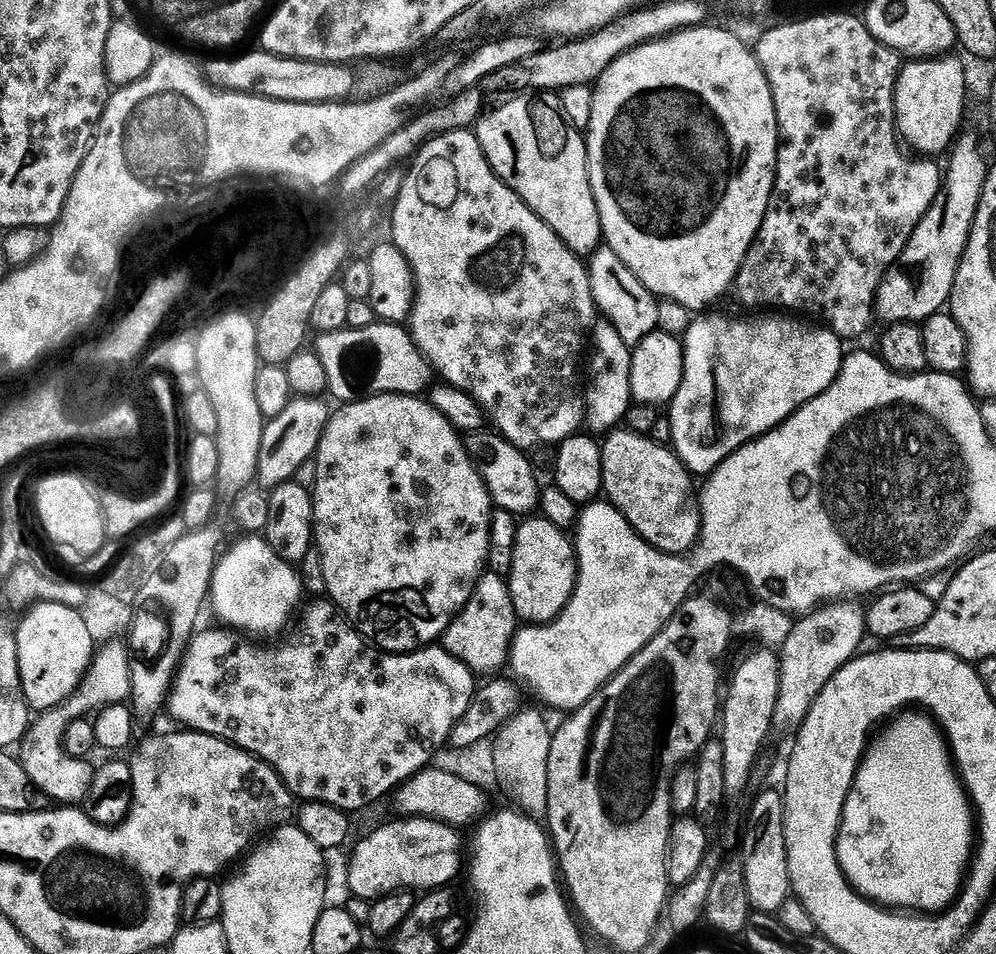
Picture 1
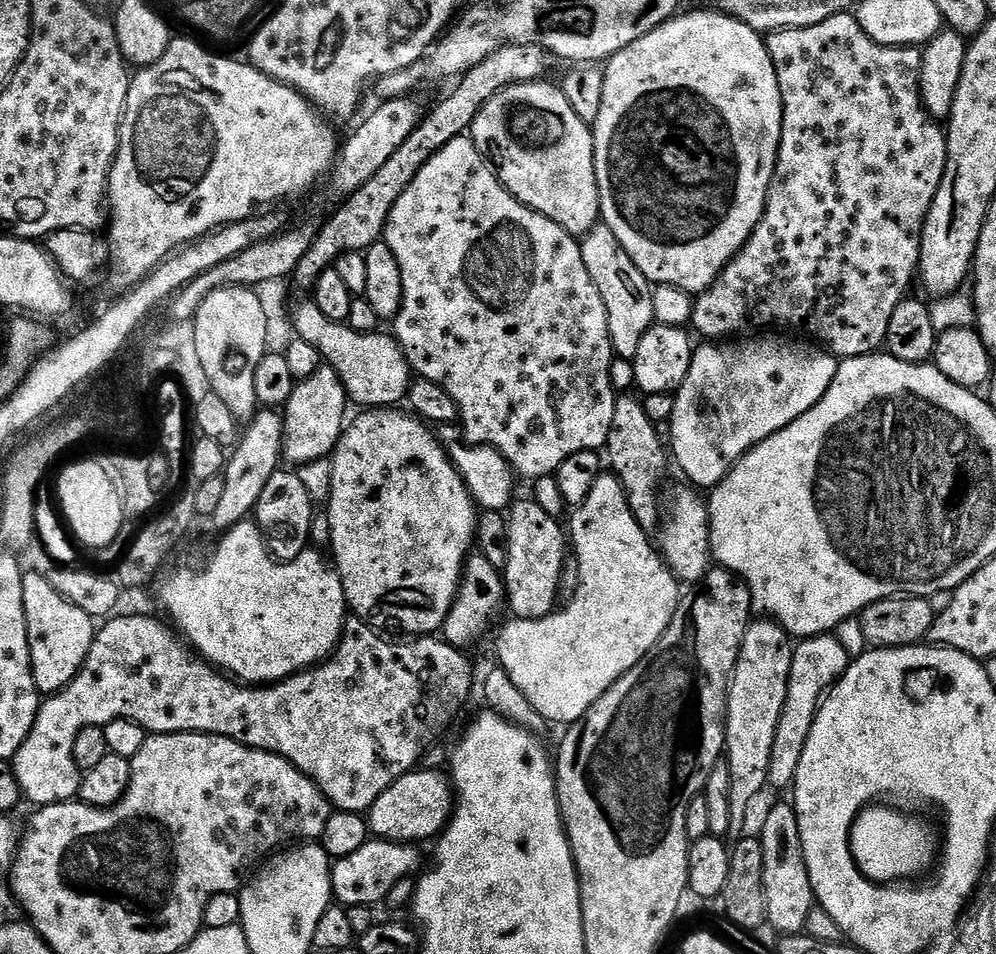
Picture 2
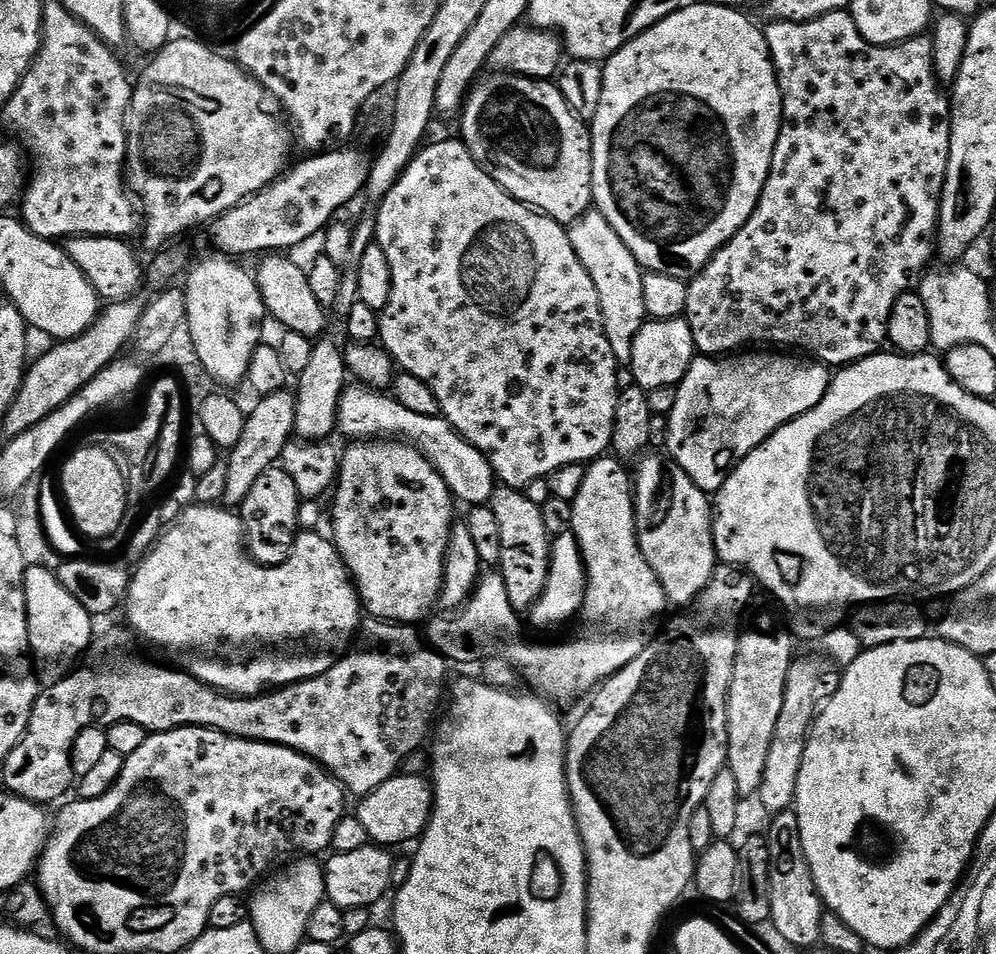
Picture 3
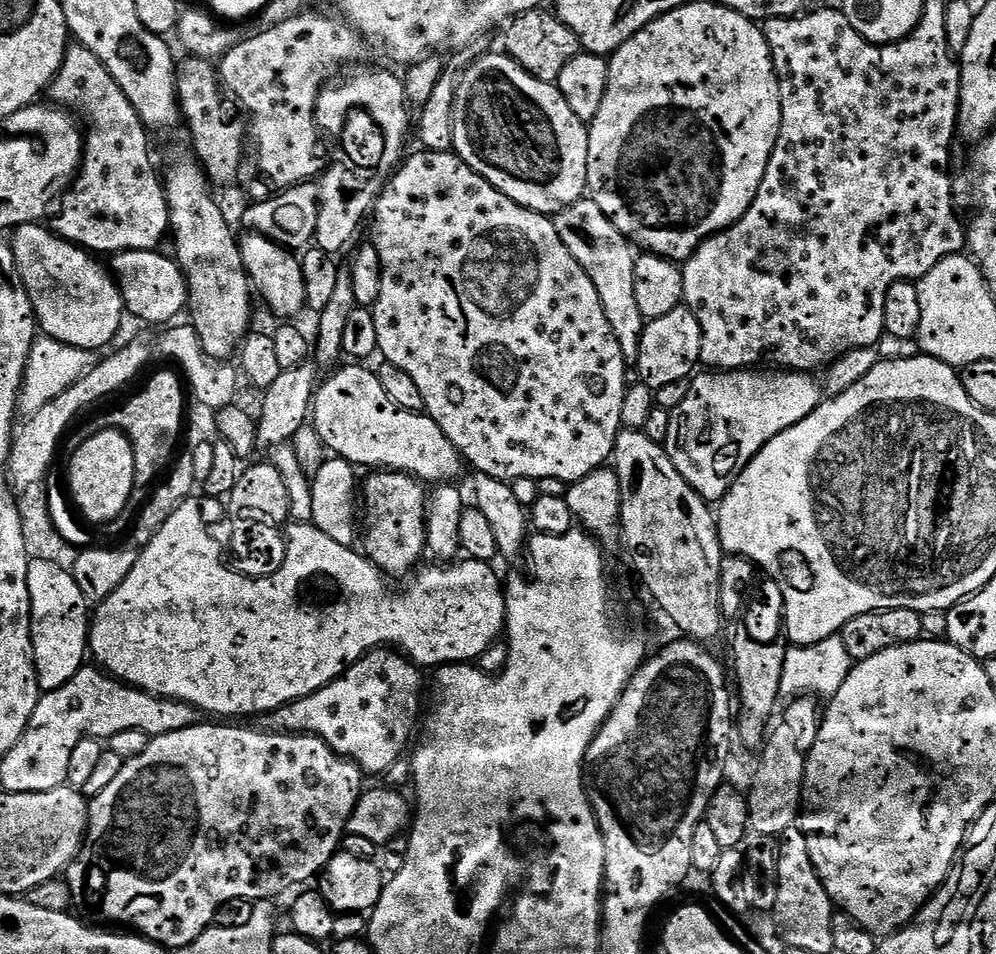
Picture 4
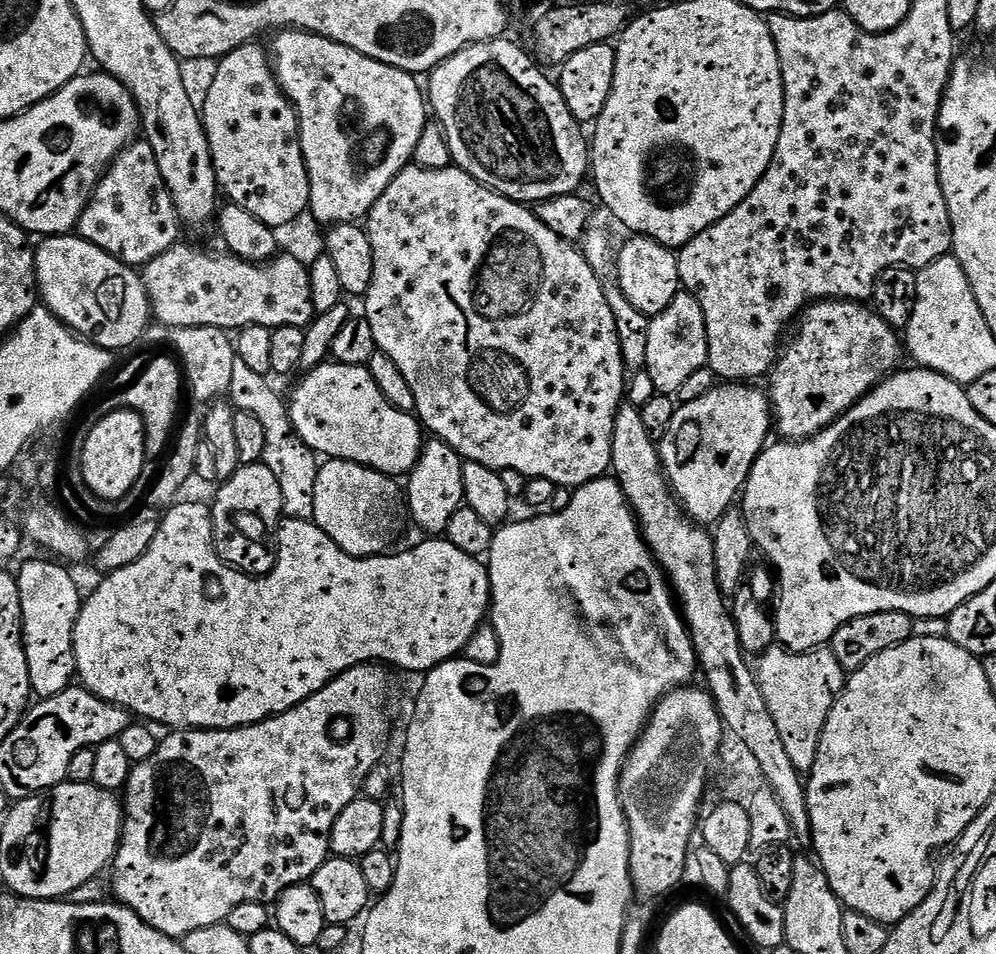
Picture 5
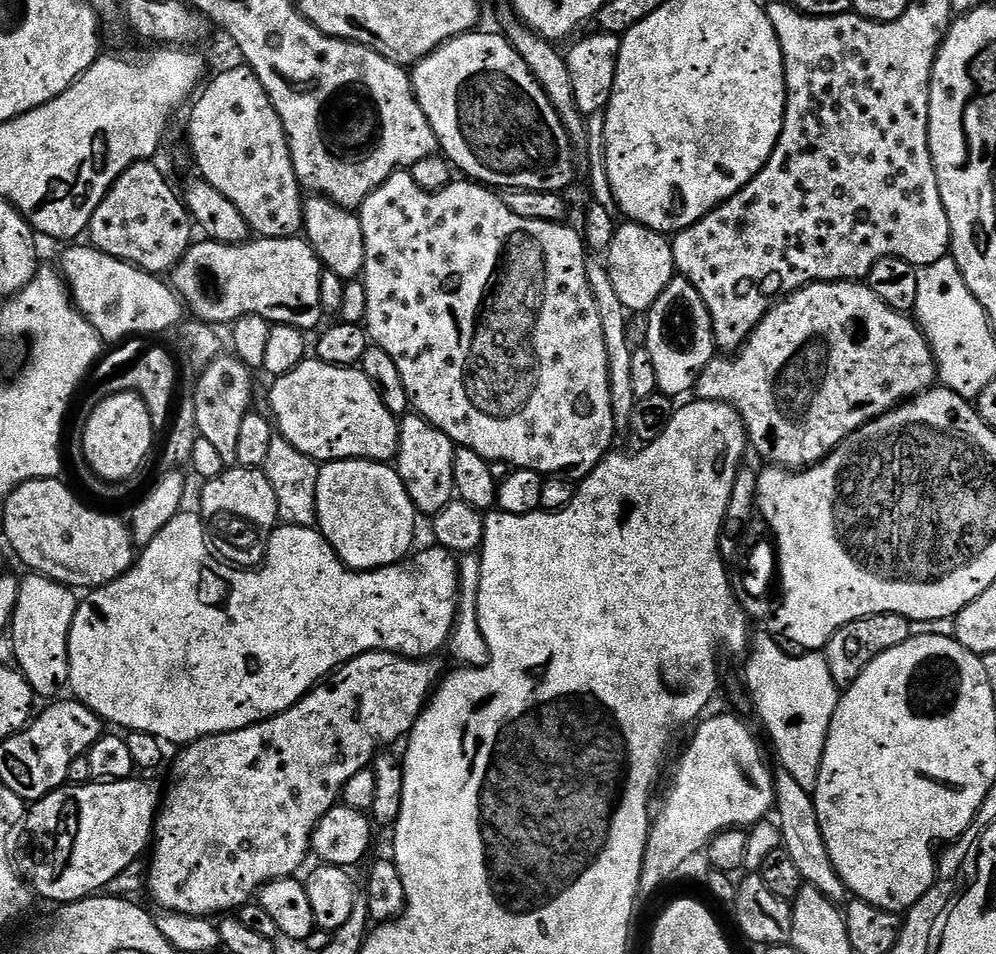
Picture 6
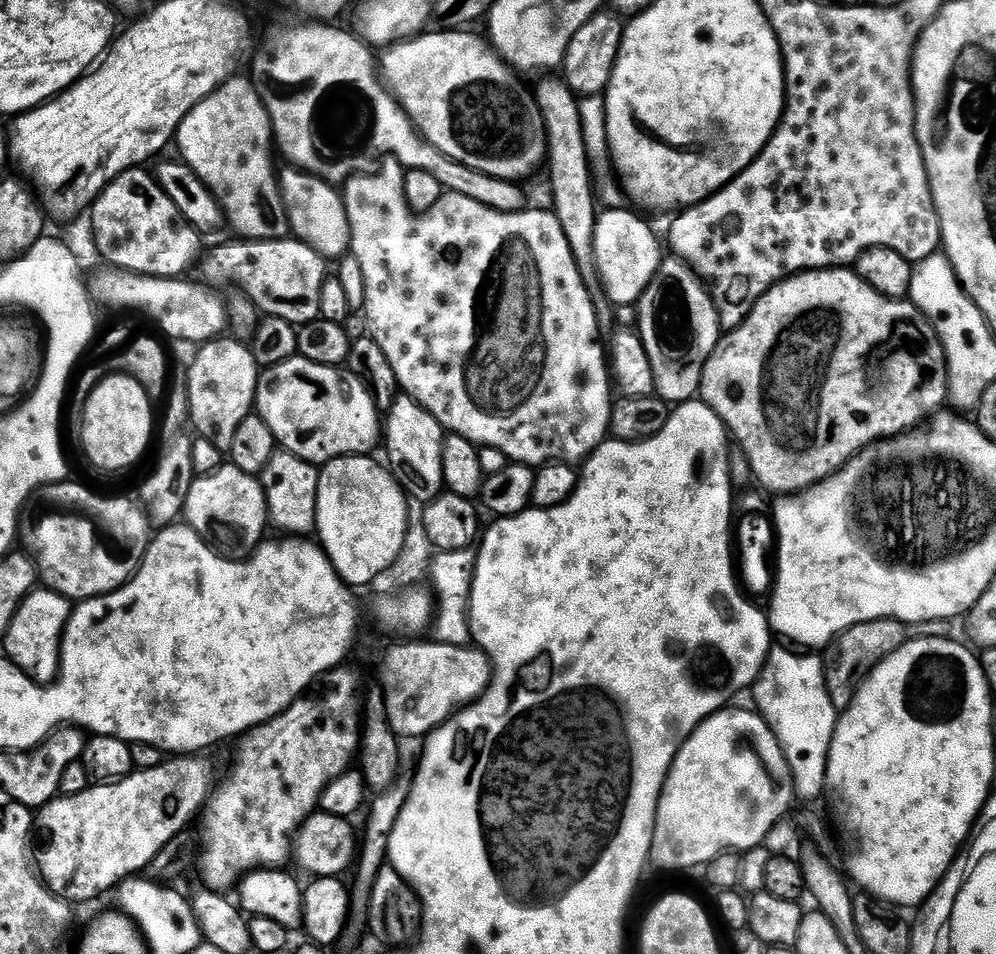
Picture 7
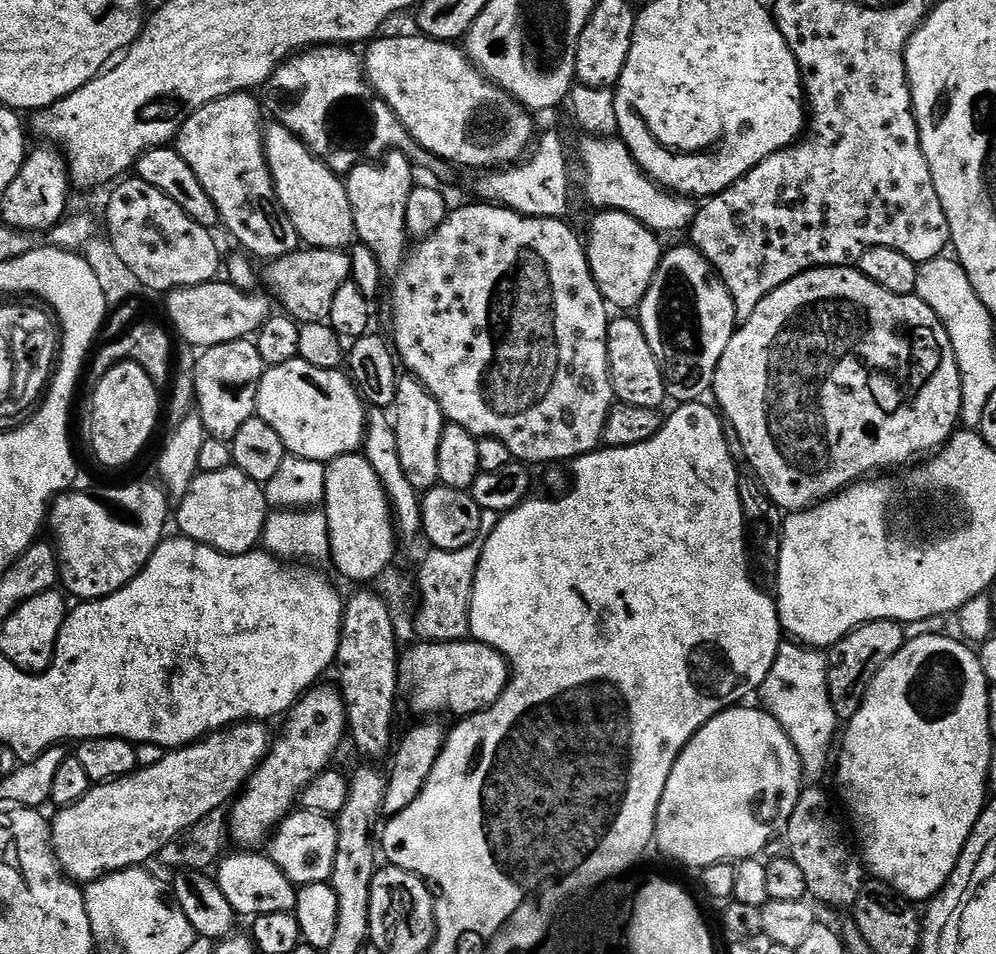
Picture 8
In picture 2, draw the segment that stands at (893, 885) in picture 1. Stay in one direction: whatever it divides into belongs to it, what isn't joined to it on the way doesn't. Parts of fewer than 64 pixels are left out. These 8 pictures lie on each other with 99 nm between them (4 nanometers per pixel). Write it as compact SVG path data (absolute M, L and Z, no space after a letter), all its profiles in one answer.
M867 811L864 819L856 825L856 867L861 877L875 883L887 885L889 882L900 882L904 875L910 878L920 878L922 868L930 868L932 857L932 840L926 826L919 816L906 812Z

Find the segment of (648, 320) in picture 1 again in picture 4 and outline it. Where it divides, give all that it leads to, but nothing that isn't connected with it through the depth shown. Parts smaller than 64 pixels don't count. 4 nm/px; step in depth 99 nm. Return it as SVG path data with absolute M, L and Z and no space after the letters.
M590 198L579 200L563 212L555 213L554 223L558 238L562 238L566 250L574 254L578 266L586 270L590 282L594 282L595 289L598 290L599 300L606 310L607 321L618 338L625 367L634 368L640 357L640 336L646 321L638 310L636 291L633 288L637 258L633 245Z

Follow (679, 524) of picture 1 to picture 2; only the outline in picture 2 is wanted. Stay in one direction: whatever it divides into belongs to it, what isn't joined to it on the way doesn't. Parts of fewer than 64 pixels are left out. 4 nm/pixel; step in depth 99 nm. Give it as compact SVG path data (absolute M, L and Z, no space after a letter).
M632 394L621 395L614 406L614 422L608 435L606 460L612 463L611 471L620 479L624 496L632 508L632 517L645 530L652 530L656 523L661 523L660 483L664 480L664 467L669 457L666 455L665 441L658 438L656 425L650 418L646 418L643 403L628 395Z

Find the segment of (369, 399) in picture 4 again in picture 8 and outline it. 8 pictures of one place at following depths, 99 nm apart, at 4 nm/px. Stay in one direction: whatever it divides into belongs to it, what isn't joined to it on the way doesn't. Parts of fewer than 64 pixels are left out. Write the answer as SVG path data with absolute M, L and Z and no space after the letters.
M296 357L282 366L265 369L257 390L255 413L267 425L274 427L289 455L327 464L336 457L353 455L361 449L368 412L356 385L345 371L335 368L320 369Z

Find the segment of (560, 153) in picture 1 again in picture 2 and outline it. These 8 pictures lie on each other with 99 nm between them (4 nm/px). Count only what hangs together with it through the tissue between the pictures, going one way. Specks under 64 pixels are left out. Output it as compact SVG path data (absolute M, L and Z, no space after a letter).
M545 82L512 84L482 106L470 129L470 139L485 158L490 157L500 181L509 194L527 208L541 212L546 218L558 222L570 235L583 238L601 223L600 183L596 180L596 143L592 128L566 102L563 87Z

